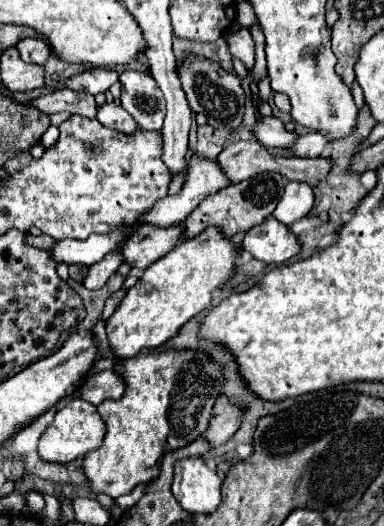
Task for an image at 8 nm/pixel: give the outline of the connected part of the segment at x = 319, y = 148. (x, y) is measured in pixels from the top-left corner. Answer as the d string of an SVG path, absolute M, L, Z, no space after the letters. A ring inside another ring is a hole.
M307 133L303 137L299 137L299 141L295 145L291 145L291 149L295 151L297 157L311 157L317 159L327 151L327 137L323 137L323 133Z

